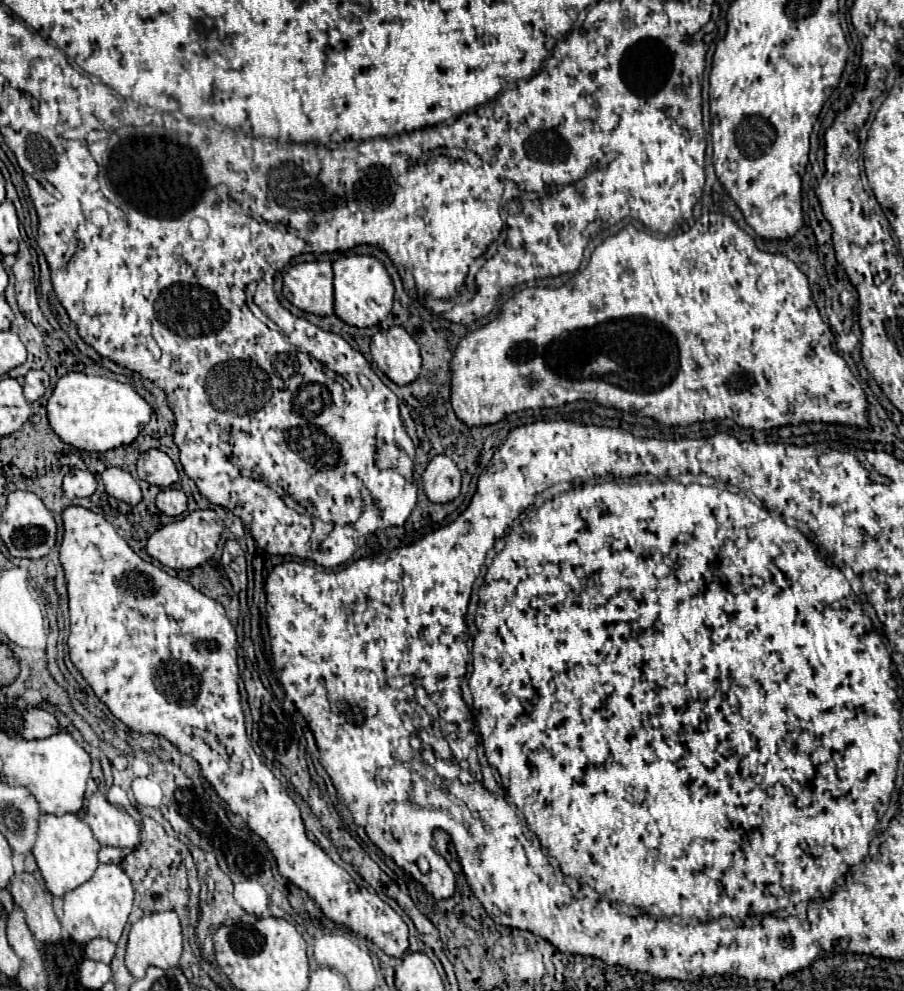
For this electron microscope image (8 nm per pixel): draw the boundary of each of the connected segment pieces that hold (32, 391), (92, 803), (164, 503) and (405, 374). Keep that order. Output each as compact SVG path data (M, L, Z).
M30 369L28 375L24 377L24 395L30 403L34 403L36 399L40 399L44 395L44 391L48 389L50 377L44 369Z
M94 793L88 799L86 821L102 845L134 849L140 841L140 827L134 817L130 817L124 809L112 805L102 793Z
M162 489L156 497L156 507L170 517L180 517L186 513L186 495L178 489Z
M400 325L378 331L370 341L370 351L378 369L396 385L408 385L420 373L420 349Z

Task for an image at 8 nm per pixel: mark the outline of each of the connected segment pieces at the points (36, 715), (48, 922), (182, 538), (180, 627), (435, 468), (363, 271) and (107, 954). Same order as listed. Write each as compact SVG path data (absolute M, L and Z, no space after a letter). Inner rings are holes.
M30 707L24 715L24 739L44 739L50 737L54 733L58 733L60 723L56 719L56 715L40 709L40 707Z
M16 873L8 889L14 903L24 909L28 927L40 943L56 943L62 939L62 927L56 919L54 907L30 873Z
M212 509L192 511L184 519L164 525L154 535L150 535L146 543L146 553L170 569L196 569L214 555L222 529L224 529L224 521L216 515L216 511Z
M68 507L62 517L64 541L60 545L60 563L66 573L70 599L70 659L94 689L96 697L132 731L162 735L182 753L192 755L200 763L202 775L228 803L230 811L242 815L248 827L266 841L276 857L280 875L304 889L328 919L364 935L386 955L402 957L408 949L408 927L404 919L382 901L374 889L370 891L356 885L346 869L336 865L306 837L300 809L256 755L244 729L244 711L238 693L236 630L228 621L224 607L196 591L190 583L170 577L160 567L142 561L102 515L84 507Z
M434 457L422 473L422 487L432 503L450 503L460 495L460 469L450 457Z
M344 255L334 263L334 313L356 327L372 327L382 323L392 311L394 285L382 261L372 255Z
M94 939L94 941L86 943L84 951L86 951L86 957L92 961L110 963L114 959L114 953L116 953L116 943L108 941L108 939Z

